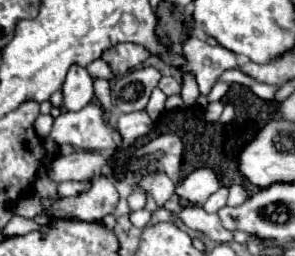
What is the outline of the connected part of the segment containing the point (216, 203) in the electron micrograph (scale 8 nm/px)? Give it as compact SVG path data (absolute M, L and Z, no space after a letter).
M221 186L213 196L209 196L209 200L203 204L203 210L207 212L217 212L221 210L225 204L227 204L227 196L229 196L229 190L225 186Z

